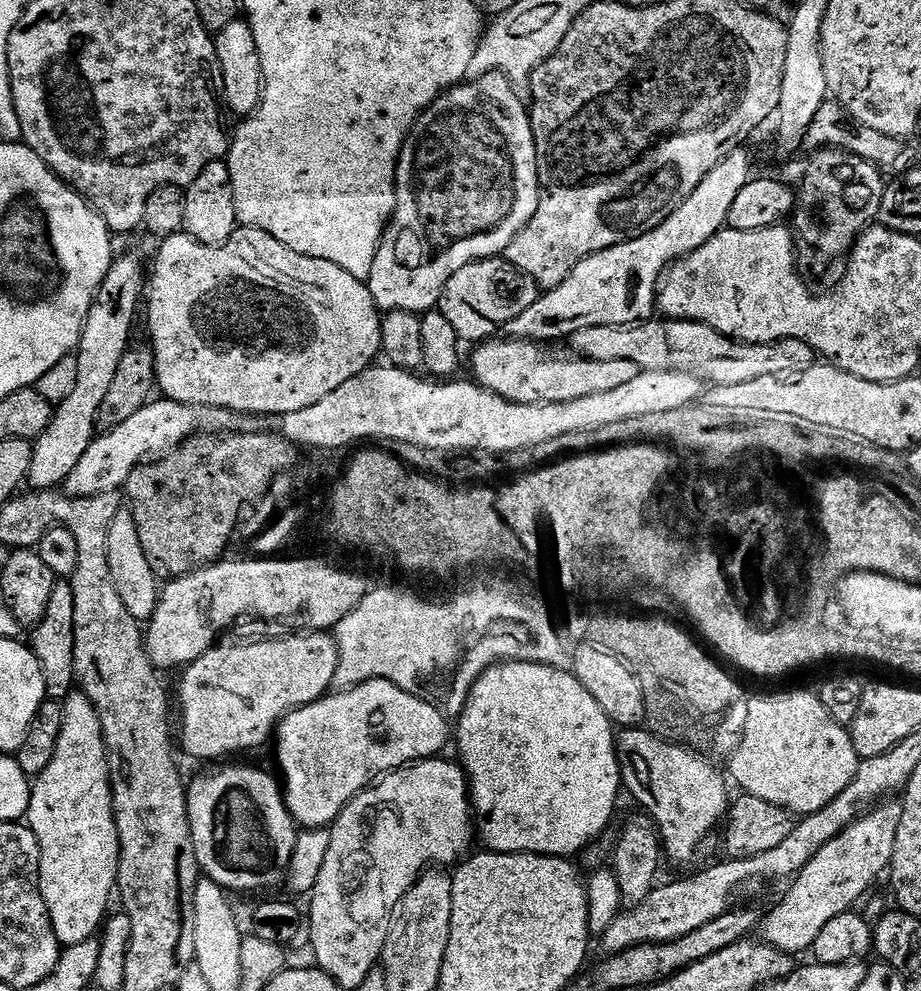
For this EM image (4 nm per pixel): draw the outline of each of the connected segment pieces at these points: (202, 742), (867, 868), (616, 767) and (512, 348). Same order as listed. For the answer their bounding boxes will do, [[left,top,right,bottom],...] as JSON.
[[180,632,340,760],[762,800,901,953],[454,660,622,858],[472,338,641,404]]

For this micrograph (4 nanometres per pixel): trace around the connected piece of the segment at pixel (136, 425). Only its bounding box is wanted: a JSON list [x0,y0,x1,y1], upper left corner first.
[62,406,178,498]

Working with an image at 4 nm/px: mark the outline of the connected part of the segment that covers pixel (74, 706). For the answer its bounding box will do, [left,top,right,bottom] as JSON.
[26,690,120,946]

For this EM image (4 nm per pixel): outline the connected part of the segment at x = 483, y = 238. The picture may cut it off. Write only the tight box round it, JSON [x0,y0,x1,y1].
[366,72,540,314]

